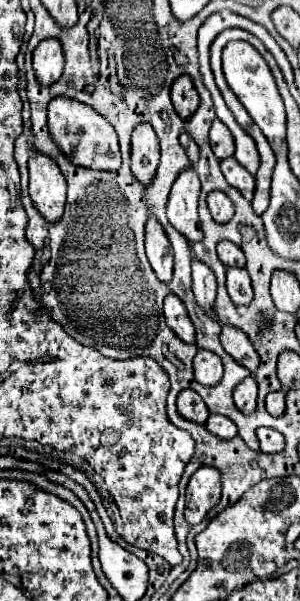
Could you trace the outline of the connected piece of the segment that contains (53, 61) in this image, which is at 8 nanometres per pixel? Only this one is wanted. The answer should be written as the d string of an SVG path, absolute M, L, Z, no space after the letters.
M46 39L44 43L40 43L34 49L32 67L34 67L34 75L40 85L44 85L44 87L54 85L60 79L62 67L64 67L64 53L62 53L60 41Z

